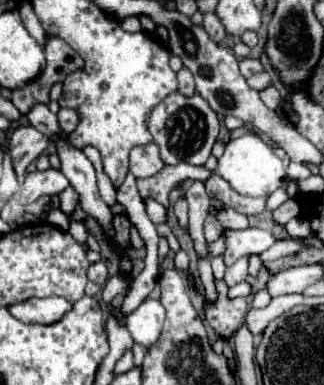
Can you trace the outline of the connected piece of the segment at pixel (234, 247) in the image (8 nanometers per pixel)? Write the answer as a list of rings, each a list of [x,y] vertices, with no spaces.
[[[254,227],[240,229],[240,231],[226,229],[222,237],[226,239],[226,253],[224,253],[226,265],[232,265],[232,263],[238,261],[242,255],[262,253],[262,251],[266,251],[268,247],[272,247],[274,241],[276,241],[276,239],[272,237],[272,233],[268,233],[268,231],[264,231],[264,229],[254,229]]]

